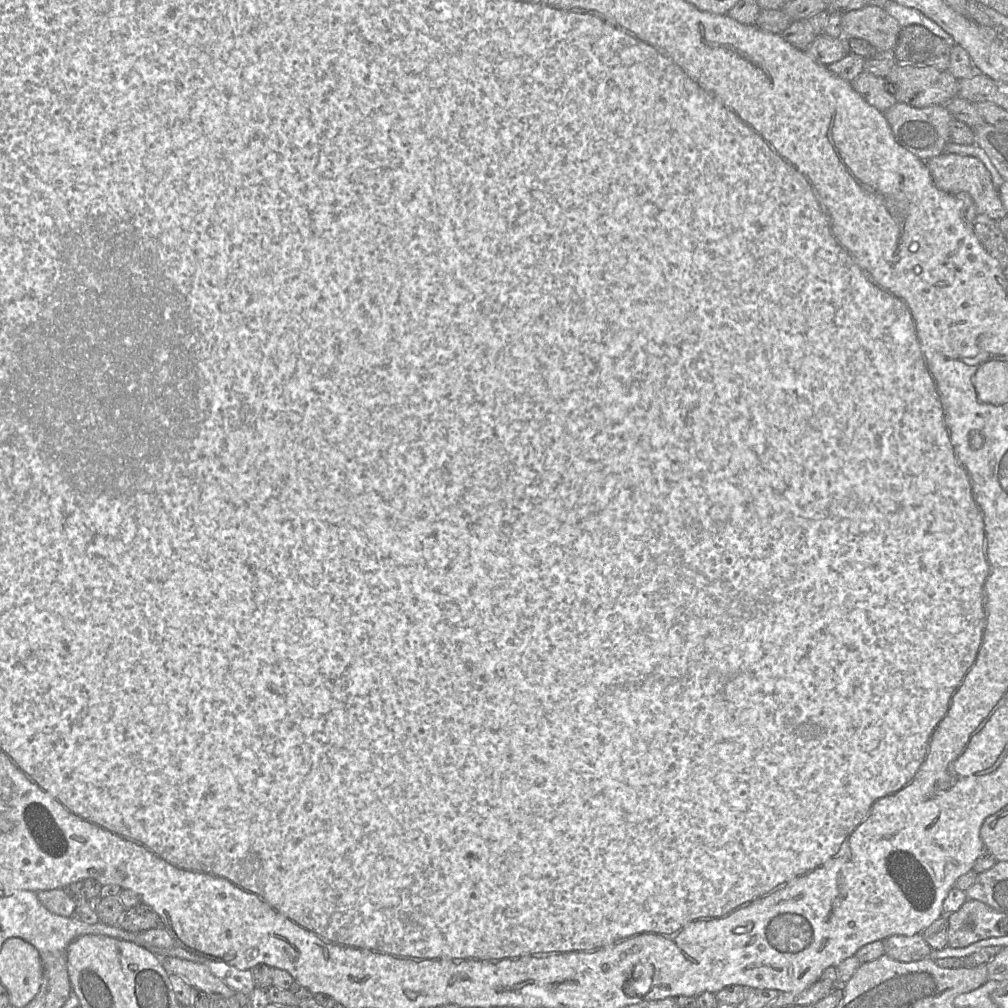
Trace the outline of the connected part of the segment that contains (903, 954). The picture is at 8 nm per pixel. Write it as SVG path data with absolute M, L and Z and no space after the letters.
M918 933L912 936L892 935L882 940L884 954L900 962L923 960L931 956L931 947Z

